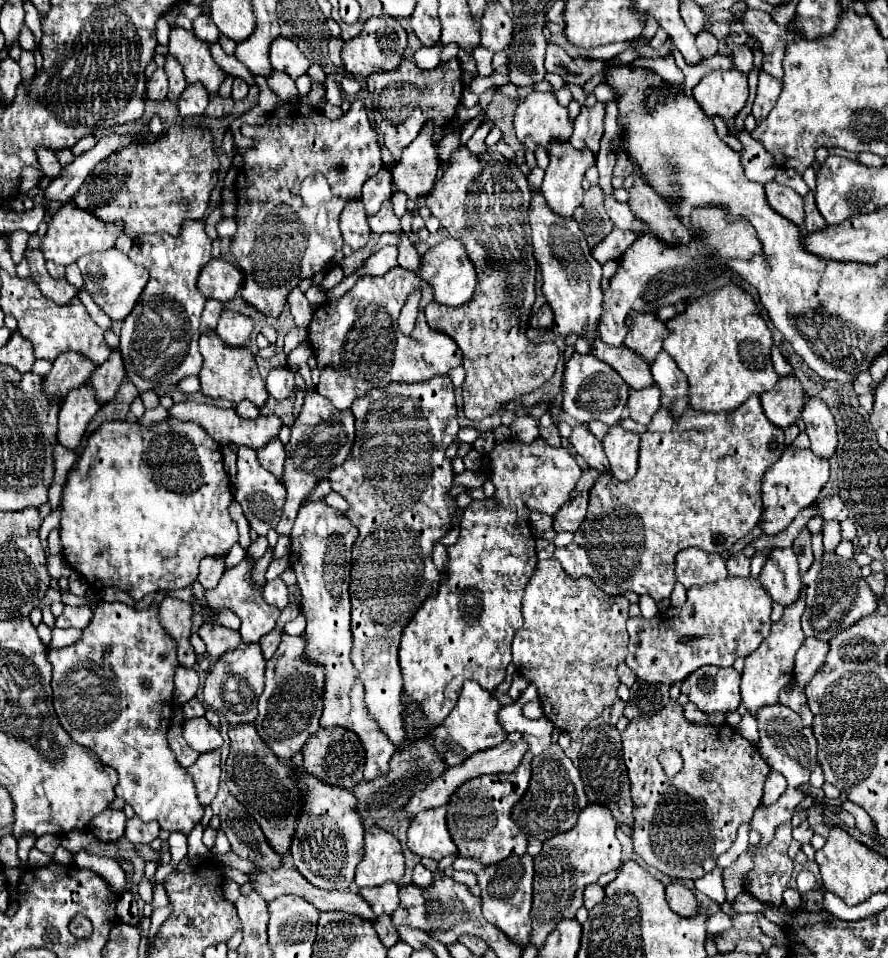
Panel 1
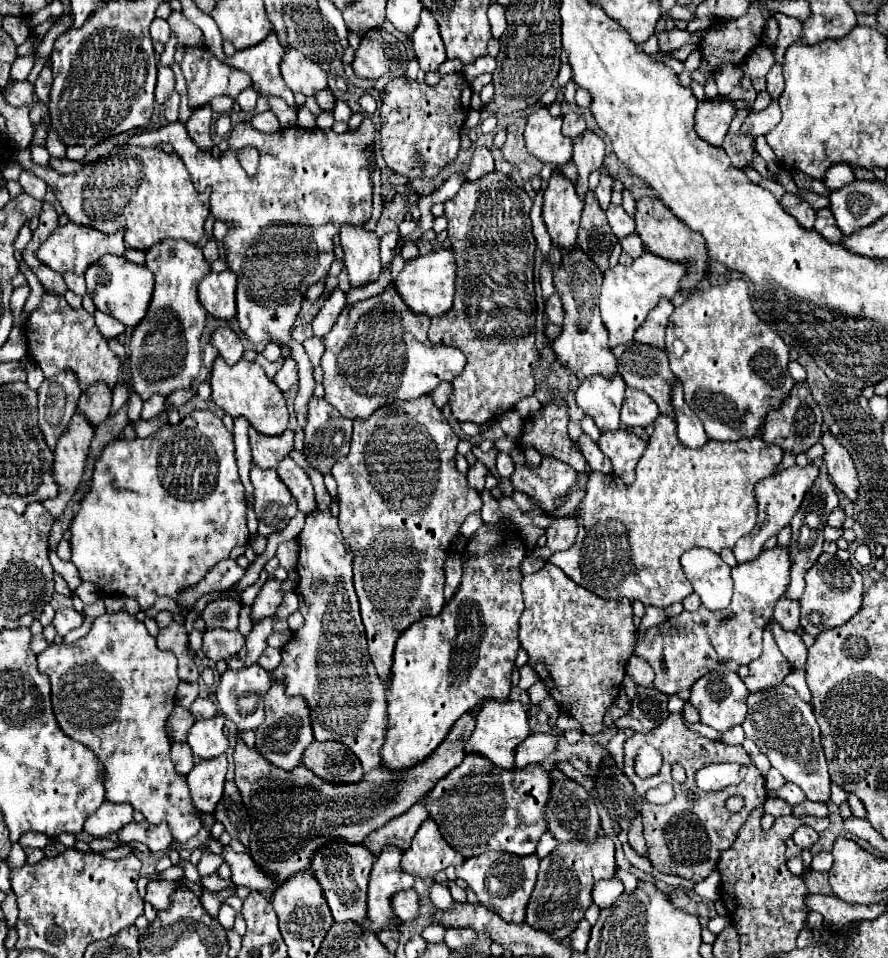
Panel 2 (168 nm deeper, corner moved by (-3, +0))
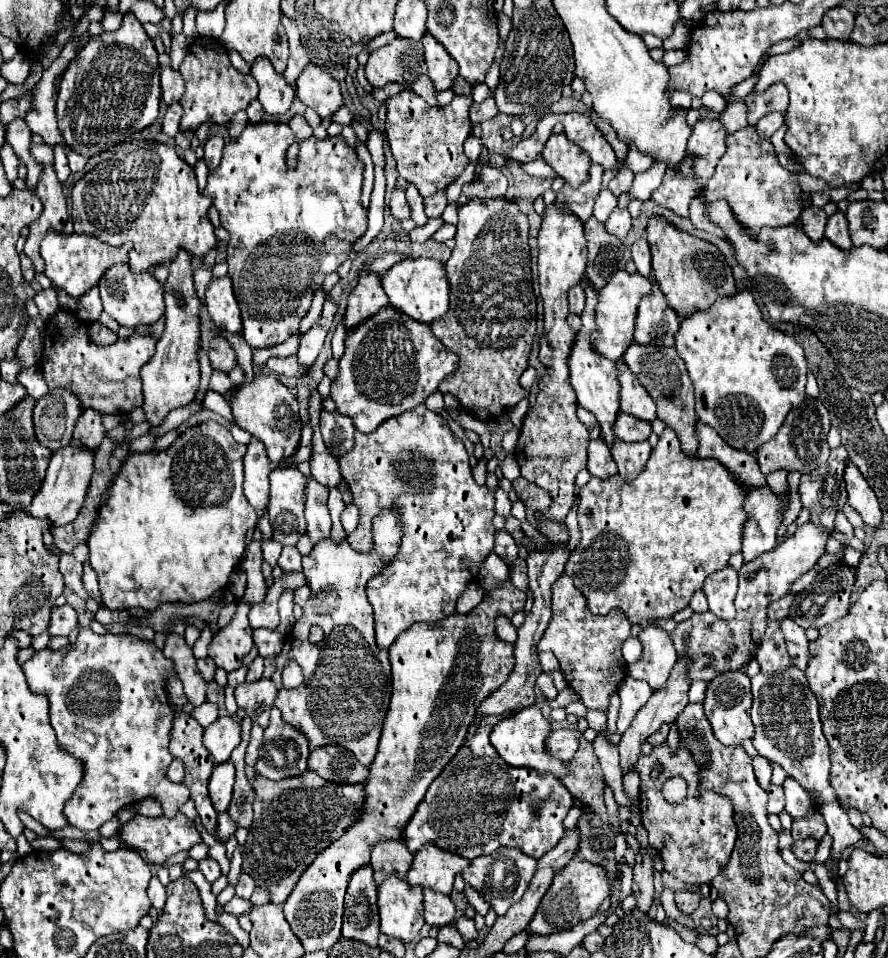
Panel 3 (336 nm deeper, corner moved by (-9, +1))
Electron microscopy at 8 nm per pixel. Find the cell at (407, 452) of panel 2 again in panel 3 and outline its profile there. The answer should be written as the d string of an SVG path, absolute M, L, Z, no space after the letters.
M420 405L412 411L404 411L398 417L386 419L370 435L356 431L356 445L340 461L340 473L354 493L354 505L360 509L360 521L354 533L347 536L354 551L372 551L372 523L386 511L394 509L398 513L402 541L400 551L388 565L376 573L368 585L368 601L374 607L376 619L376 643L380 649L388 649L396 637L418 621L440 621L456 613L456 599L464 591L468 581L474 581L478 575L480 561L494 547L494 493L486 485L478 485L472 479L468 453L464 443L450 431L446 419L426 405Z

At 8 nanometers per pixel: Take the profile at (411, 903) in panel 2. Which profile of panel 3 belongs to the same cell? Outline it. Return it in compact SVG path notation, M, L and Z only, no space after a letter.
M424 889L424 921L428 925L448 925L454 919L454 903L448 895L436 893L432 889Z

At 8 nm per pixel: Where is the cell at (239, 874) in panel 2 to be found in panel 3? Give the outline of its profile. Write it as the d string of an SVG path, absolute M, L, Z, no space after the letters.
M176 713L174 717L174 725L172 725L172 731L170 731L170 753L178 759L184 761L186 765L186 777L184 777L184 783L188 785L190 789L190 797L192 801L196 803L196 811L202 819L202 825L208 833L212 833L212 837L218 841L216 837L216 827L218 827L218 813L216 809L212 807L212 801L208 797L208 777L212 773L212 767L214 767L214 761L212 761L212 755L208 755L206 747L202 745L202 725L190 715L190 713Z

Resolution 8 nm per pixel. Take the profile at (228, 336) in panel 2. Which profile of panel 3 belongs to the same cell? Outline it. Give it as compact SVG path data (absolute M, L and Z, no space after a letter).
M222 335L210 341L210 365L220 371L230 371L236 367L236 353Z

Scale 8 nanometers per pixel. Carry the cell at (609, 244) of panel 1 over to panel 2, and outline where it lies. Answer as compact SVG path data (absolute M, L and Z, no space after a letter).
M634 232L622 240L622 250L628 252L632 258L638 258L644 254L644 244L642 244L640 236L636 236L636 232Z

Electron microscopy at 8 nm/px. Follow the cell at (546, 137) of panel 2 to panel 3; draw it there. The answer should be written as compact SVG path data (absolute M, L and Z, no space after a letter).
M552 133L542 151L544 161L556 171L558 177L568 181L572 187L578 187L588 179L590 157L578 145L566 139L564 133Z

